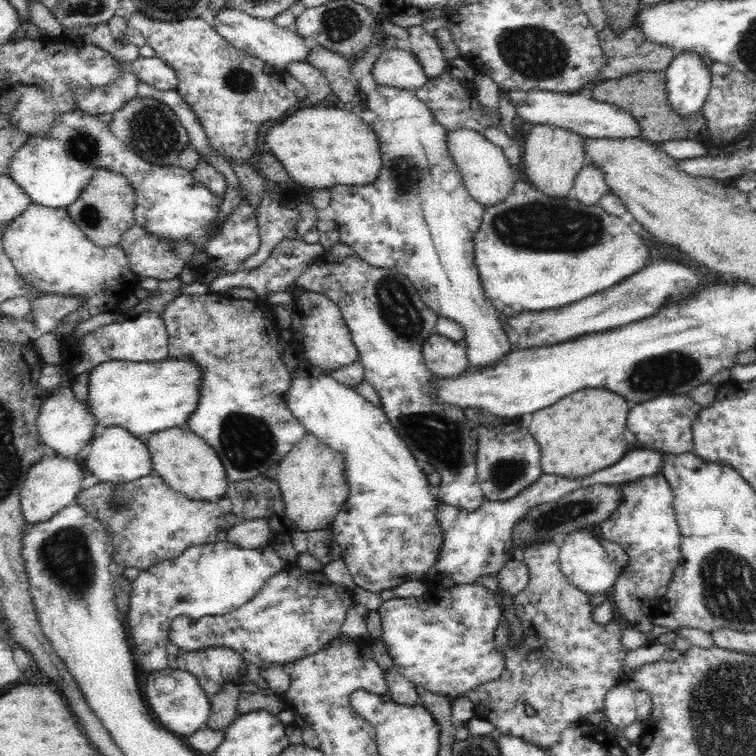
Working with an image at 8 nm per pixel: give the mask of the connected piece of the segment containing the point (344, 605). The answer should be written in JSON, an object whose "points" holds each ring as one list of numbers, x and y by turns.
{"points":[[290,566,274,574,260,588,260,592,246,604,224,615,206,615,197,619,188,615,177,616,170,624,169,638,173,644,191,654,208,647,232,647,246,662,256,664,260,669,271,665,286,665,314,655,341,637,341,629,353,594,348,587,334,584,321,571,305,571,299,566]]}

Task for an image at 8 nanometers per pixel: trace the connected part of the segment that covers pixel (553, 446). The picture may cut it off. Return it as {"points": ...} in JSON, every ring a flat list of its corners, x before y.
{"points":[[582,388,560,398,552,406,532,412,527,419,527,431,541,447,542,472,584,478,622,460,628,452,628,442,623,434,631,407,619,394,600,388]]}

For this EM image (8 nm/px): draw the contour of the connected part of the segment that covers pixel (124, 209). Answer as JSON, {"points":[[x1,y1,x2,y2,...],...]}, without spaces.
{"points":[[96,168,84,192,67,207,74,221,96,246,114,246,122,240,126,231,134,225,134,210,137,206,134,188,128,178,107,170]]}

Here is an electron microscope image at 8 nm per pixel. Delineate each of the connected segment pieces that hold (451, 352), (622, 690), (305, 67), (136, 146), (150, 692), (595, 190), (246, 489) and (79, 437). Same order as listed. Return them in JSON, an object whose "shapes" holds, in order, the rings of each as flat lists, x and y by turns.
{"shapes":[[[438,333,422,344,425,365,435,378,454,378,468,368,466,349]],[[627,682,614,686,606,694,603,712,606,720,620,729,625,729,638,720,635,692,631,690]],[[307,61,287,64,283,71,288,72,304,84,310,104,320,104,332,92,332,84,327,79,326,73,318,70]],[[136,96,130,99,122,108,112,113,109,125,116,138,150,164,179,166,180,152,191,145,188,131,178,115,164,102,150,97]],[[158,670,150,672,144,678,142,686,144,686,146,704,162,728,185,737,205,726,212,706,211,701,201,688,198,677,182,670]],[[590,163,579,171,572,191,575,200,584,204,584,207,590,207,591,204,599,204,600,197,607,194,609,189,600,167]],[[264,474,252,478,252,480,238,480,238,482,229,482,225,496,230,498,232,508,231,512,236,514,240,520,255,518,264,518,270,525,270,531,273,535,298,531,299,526,294,524,283,512,284,501,281,496,281,490,277,479,266,478]],[[60,384,49,391,43,400,36,424,42,442,62,457,70,456,70,454,80,455,82,452,86,452,94,438,92,431,97,425,96,418,92,416,89,406,74,397,71,385,61,386]]]}

